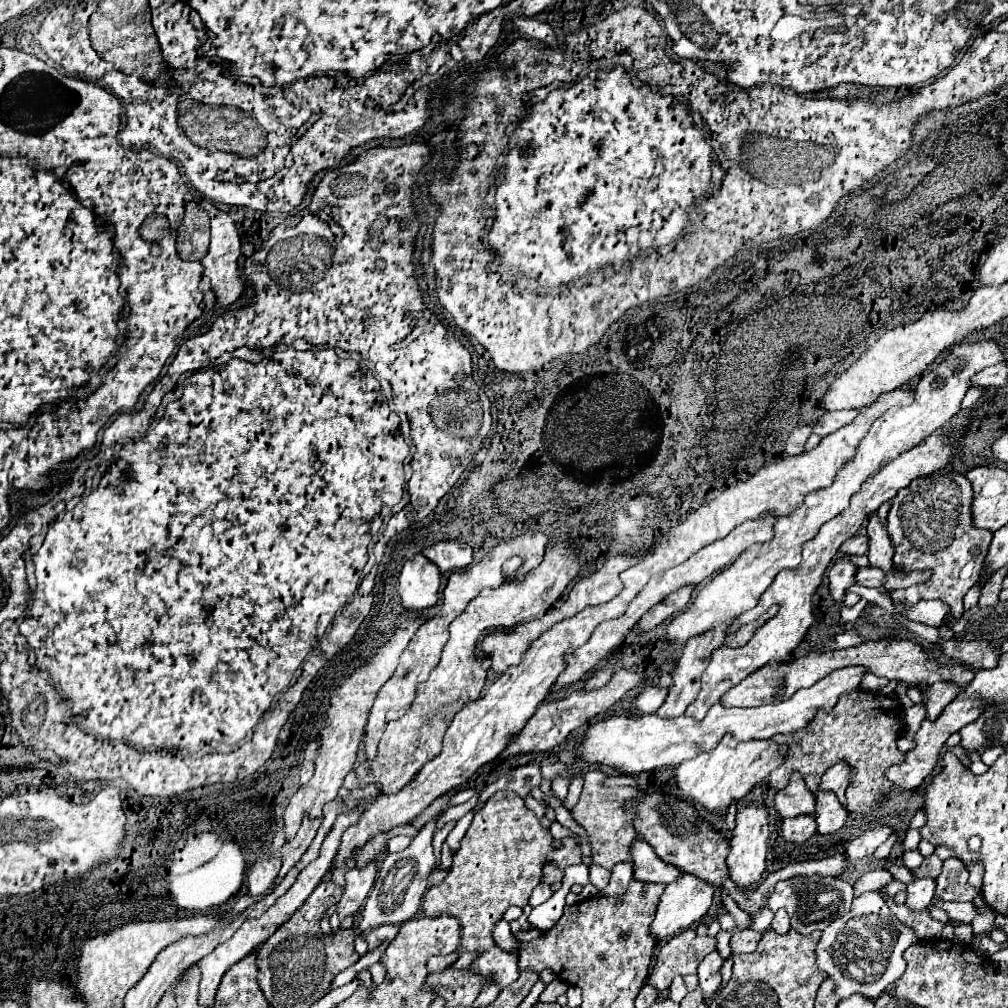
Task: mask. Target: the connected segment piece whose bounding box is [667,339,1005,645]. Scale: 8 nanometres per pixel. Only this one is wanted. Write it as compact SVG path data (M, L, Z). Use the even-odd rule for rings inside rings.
M977 341L977 343L961 343L953 345L947 353L947 357L927 375L921 377L921 381L915 387L915 401L911 407L895 407L883 413L879 417L867 437L857 445L857 451L853 459L849 459L843 469L839 469L835 481L831 487L819 489L817 493L809 493L799 509L787 517L779 517L775 523L775 539L767 545L751 545L745 549L745 553L725 571L715 575L695 597L695 601L687 607L687 611L679 613L669 625L667 625L667 639L671 645L683 645L693 635L701 635L709 631L713 625L723 623L731 617L737 617L749 609L753 609L759 601L759 597L765 593L765 589L773 583L775 575L783 569L795 569L801 563L801 547L803 543L811 541L815 533L819 533L821 525L831 521L835 515L839 515L843 509L847 509L849 499L853 493L859 491L859 487L867 481L875 469L879 469L885 461L895 459L899 453L911 449L911 445L917 445L923 437L927 437L933 429L945 425L953 415L959 413L961 401L965 393L973 387L971 377L979 373L981 369L1001 363L1003 351L995 341Z

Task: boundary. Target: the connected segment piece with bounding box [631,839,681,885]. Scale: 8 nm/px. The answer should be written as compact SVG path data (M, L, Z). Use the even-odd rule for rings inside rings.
M637 839L631 845L631 863L633 863L633 877L637 881L645 881L645 883L671 883L675 881L681 871L673 865L663 863L655 851L651 849L651 845L645 839Z

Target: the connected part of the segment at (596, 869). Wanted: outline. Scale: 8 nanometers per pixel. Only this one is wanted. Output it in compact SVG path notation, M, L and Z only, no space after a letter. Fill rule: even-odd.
M599 865L589 867L589 881L591 881L599 891L609 883L609 877L611 877L611 873L609 873L607 869L603 869L603 867L599 867Z

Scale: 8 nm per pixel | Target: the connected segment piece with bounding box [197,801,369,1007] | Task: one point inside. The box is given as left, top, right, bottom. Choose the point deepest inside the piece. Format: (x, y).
(252, 934)

